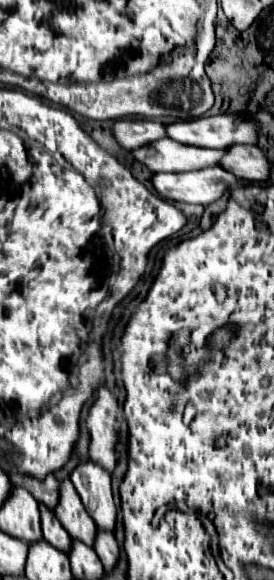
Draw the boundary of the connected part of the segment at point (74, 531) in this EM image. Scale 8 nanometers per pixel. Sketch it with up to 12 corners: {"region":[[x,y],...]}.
{"region":[[69,479],[55,515],[75,541],[93,547],[97,527]]}

